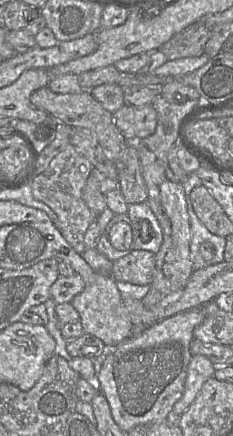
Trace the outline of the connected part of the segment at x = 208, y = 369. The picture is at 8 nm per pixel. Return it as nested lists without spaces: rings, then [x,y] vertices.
[[[203,355],[192,356],[187,369],[183,395],[175,403],[172,409],[172,415],[181,416],[188,409],[204,382],[210,377],[213,377],[215,369],[216,367],[207,357]]]

